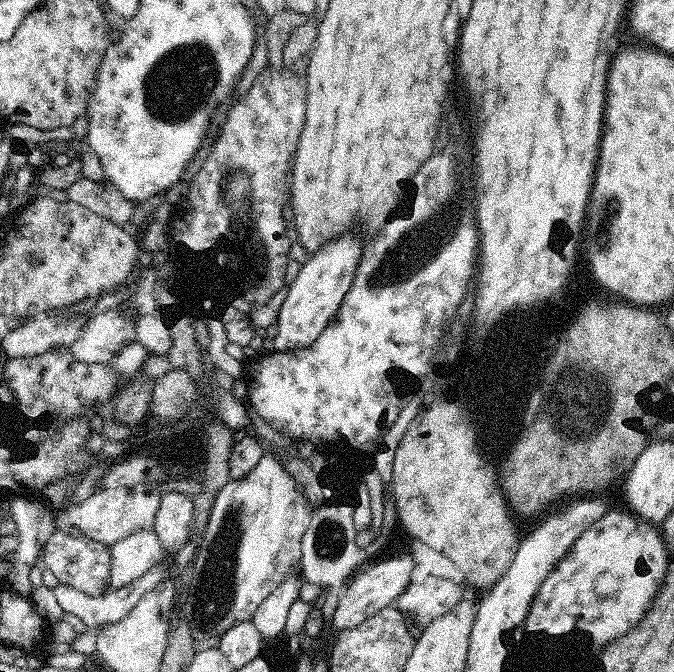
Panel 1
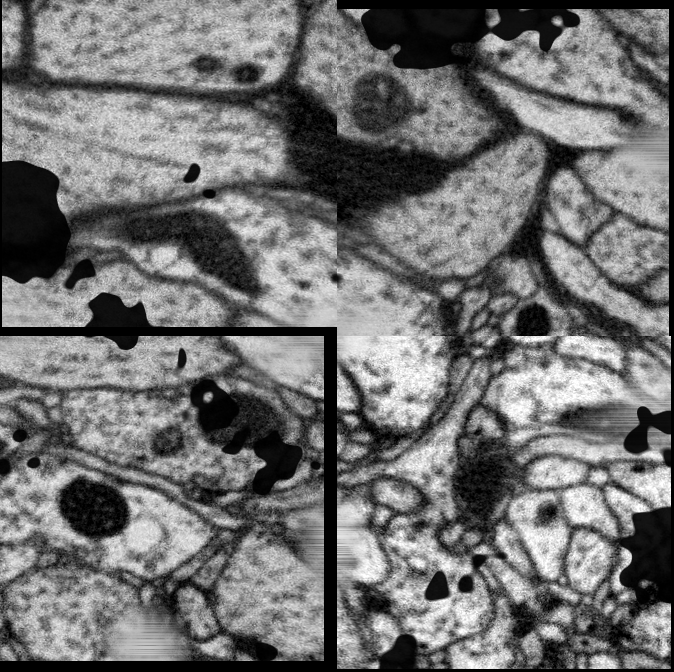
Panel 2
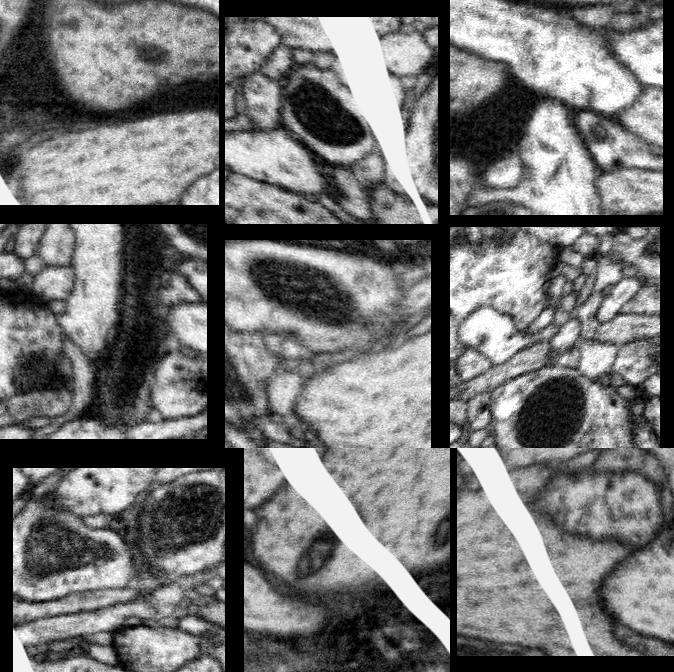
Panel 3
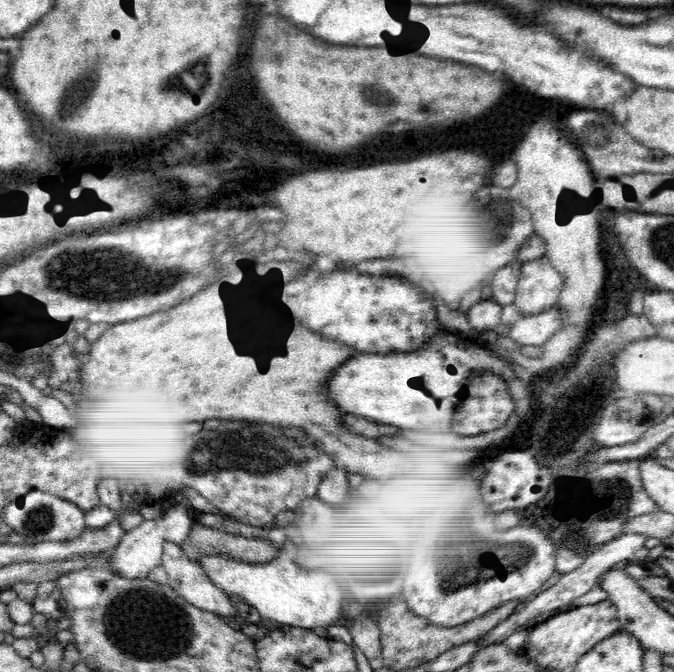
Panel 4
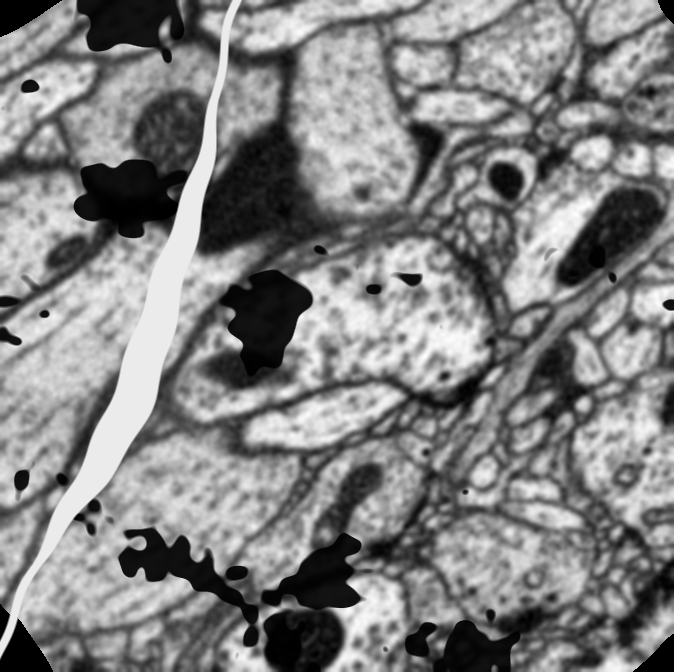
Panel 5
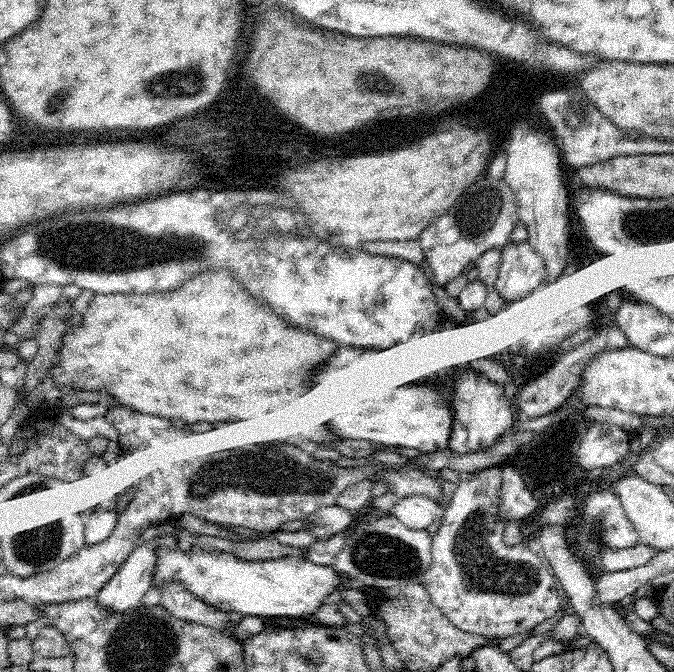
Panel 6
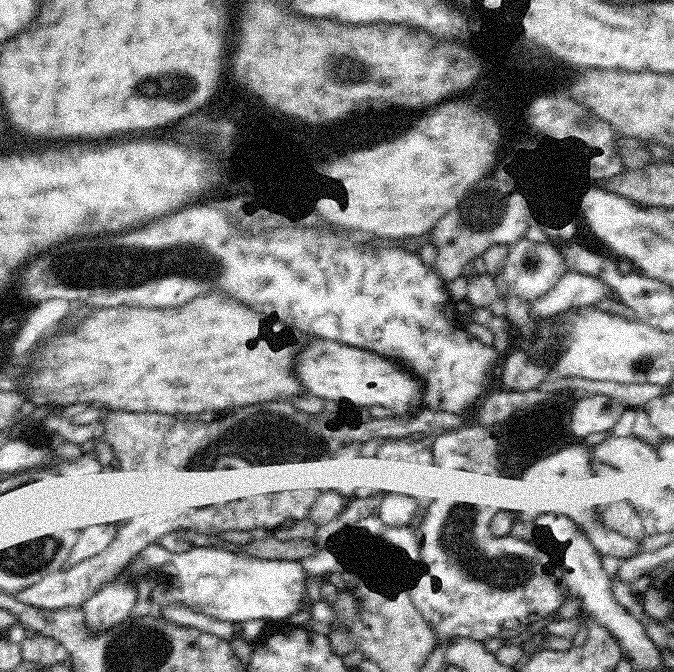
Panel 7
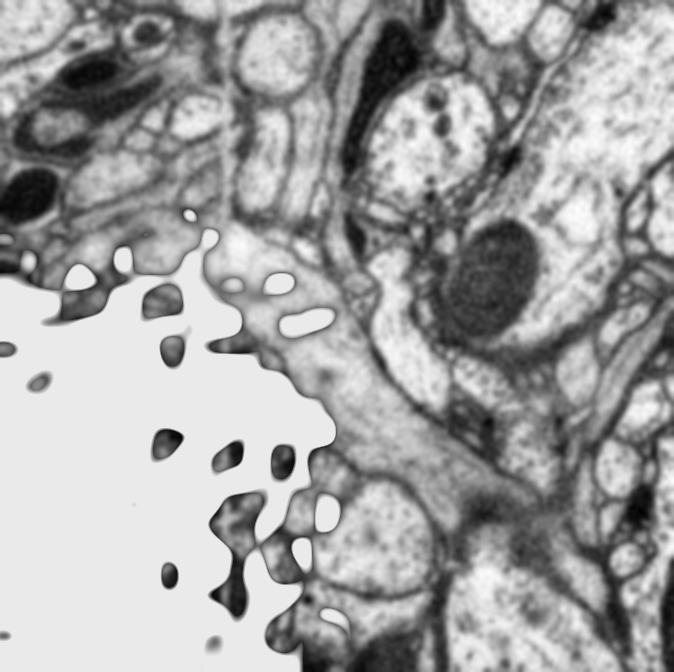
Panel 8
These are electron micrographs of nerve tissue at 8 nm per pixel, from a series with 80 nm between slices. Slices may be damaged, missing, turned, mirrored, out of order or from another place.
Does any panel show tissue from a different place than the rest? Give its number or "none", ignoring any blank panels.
8

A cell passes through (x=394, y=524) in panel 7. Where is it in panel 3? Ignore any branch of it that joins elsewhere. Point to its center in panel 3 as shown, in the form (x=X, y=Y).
(x=406, y=54)

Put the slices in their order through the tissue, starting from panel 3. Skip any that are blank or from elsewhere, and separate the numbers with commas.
3, 4, 6, 7, 2, 1, 5

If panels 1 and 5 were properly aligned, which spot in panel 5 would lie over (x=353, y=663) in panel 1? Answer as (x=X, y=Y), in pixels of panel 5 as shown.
(x=532, y=63)

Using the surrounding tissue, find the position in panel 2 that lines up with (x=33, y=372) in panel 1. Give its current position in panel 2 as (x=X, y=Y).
(x=417, y=622)

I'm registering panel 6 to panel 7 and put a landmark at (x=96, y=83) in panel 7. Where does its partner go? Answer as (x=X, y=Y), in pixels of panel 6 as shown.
(x=97, y=85)

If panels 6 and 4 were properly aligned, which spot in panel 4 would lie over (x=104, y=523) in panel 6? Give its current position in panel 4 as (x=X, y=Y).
(x=101, y=508)

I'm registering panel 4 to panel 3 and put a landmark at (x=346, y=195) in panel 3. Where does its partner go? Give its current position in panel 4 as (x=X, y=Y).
(x=369, y=632)

